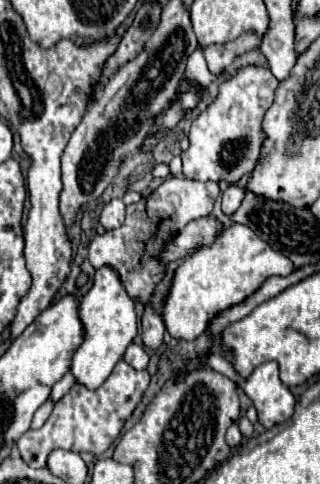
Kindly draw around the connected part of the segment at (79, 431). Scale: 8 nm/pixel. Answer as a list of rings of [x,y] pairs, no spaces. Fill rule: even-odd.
[[[120,360],[114,372],[110,374],[110,378],[98,390],[88,390],[80,384],[74,384],[68,390],[68,394],[56,402],[44,426],[38,430],[28,430],[16,442],[24,462],[28,462],[28,466],[32,468],[46,468],[48,450],[54,448],[64,448],[72,452],[92,452],[92,454],[106,452],[112,446],[112,442],[118,438],[124,422],[138,406],[144,390],[148,388],[148,382],[150,382],[148,370],[138,372],[132,366],[128,366],[124,360]]]

